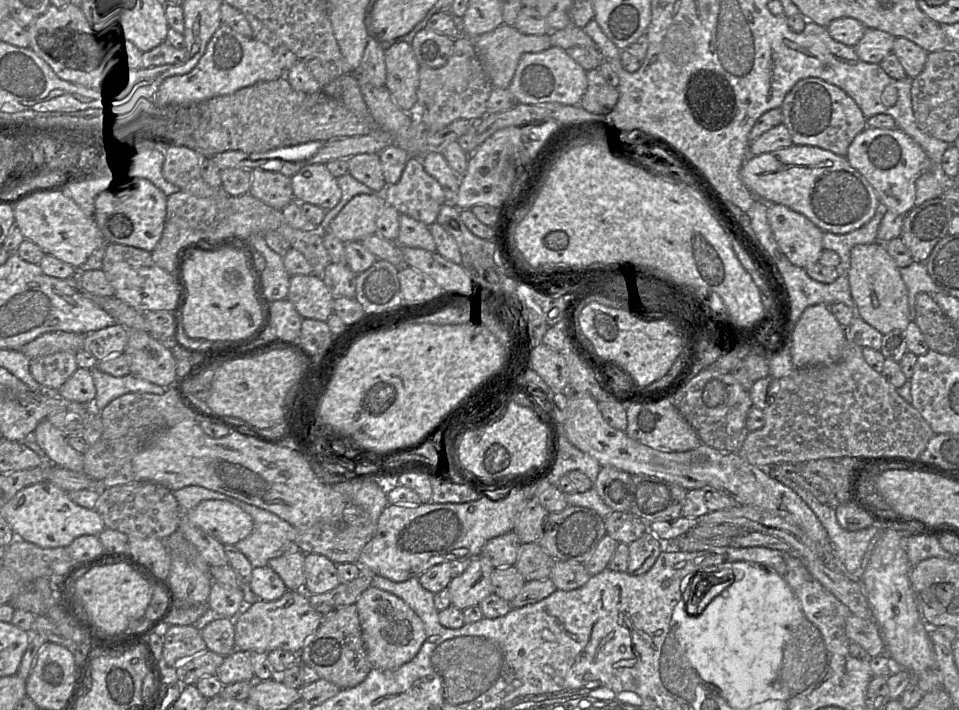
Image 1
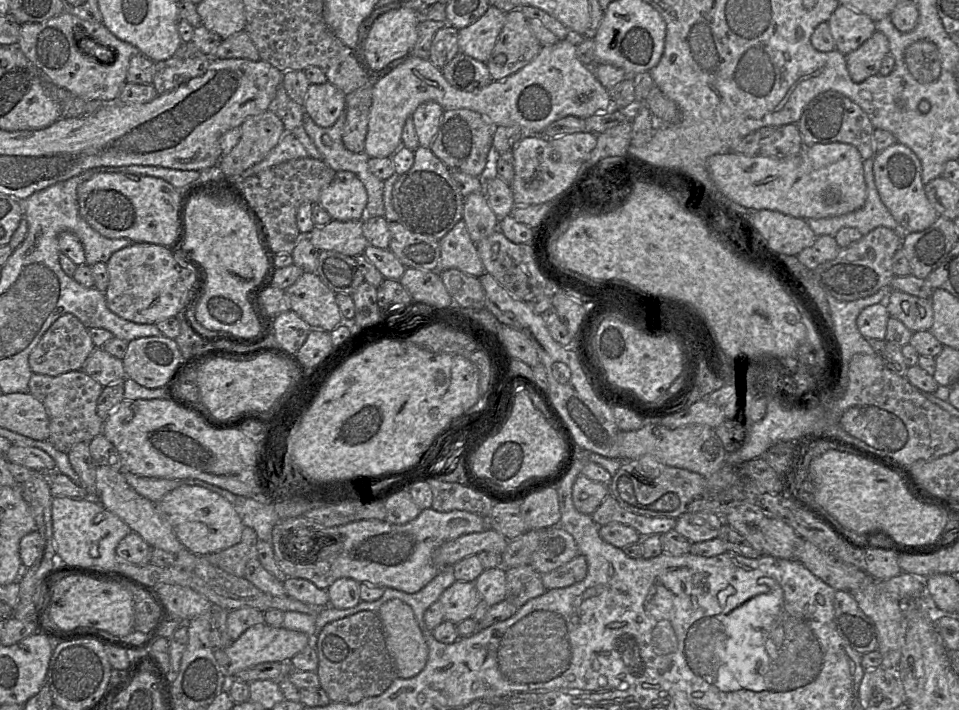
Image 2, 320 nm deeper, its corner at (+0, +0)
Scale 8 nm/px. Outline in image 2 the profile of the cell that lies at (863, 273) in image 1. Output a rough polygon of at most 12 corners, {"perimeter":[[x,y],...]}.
{"perimeter":[[892,291],[890,318],[913,333],[930,331],[930,299]]}

